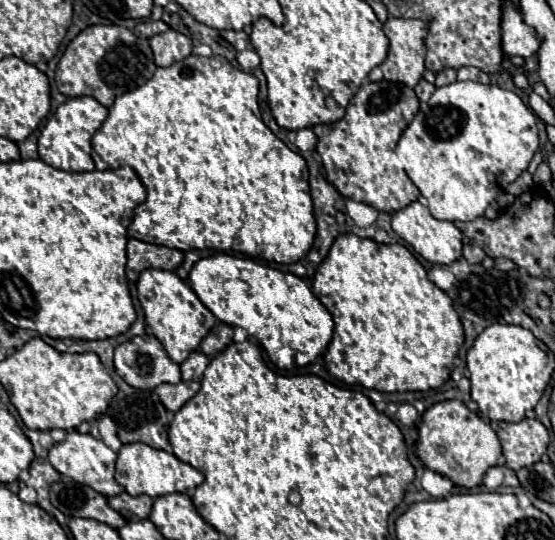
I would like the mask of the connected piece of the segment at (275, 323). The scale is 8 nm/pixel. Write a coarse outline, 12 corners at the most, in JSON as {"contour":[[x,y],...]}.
{"contour":[[220,253],[188,283],[278,369],[316,361],[330,313],[292,273]]}

